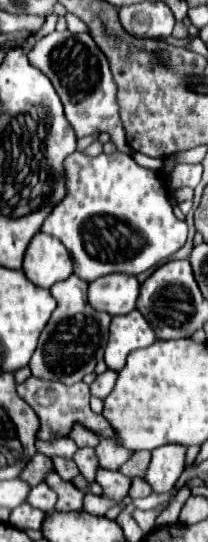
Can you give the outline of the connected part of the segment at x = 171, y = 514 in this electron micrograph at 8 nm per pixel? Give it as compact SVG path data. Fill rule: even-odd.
M187 485L183 486L174 496L169 506L156 518L157 526L167 526L168 524L176 523L184 503L190 496L191 490Z

